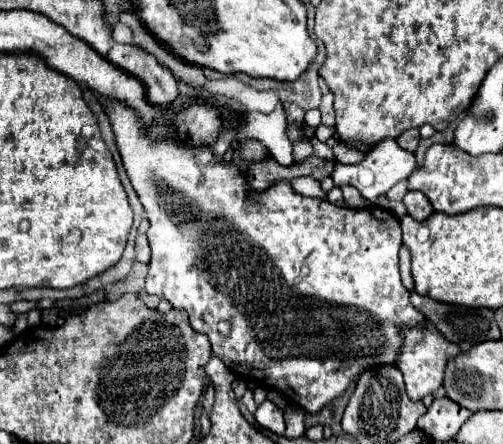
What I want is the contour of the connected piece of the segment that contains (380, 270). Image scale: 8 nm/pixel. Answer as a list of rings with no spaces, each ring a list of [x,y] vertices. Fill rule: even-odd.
[[[101,100],[105,114],[109,116],[123,166],[127,176],[147,212],[151,228],[147,230],[149,246],[151,246],[151,262],[147,274],[147,294],[155,294],[171,302],[173,308],[183,308],[189,314],[191,326],[197,332],[203,332],[211,340],[213,354],[225,362],[235,374],[239,372],[241,378],[255,376],[263,388],[275,388],[283,396],[289,396],[291,404],[301,406],[305,412],[319,412],[325,404],[339,398],[351,380],[361,376],[369,368],[377,368],[381,364],[393,364],[397,358],[397,348],[401,346],[401,330],[403,328],[421,328],[425,326],[423,314],[409,302],[409,292],[401,284],[399,278],[399,248],[401,248],[401,226],[393,212],[377,206],[367,208],[339,208],[331,202],[323,202],[317,198],[301,196],[293,190],[289,180],[281,180],[271,184],[263,192],[251,192],[247,186],[247,172],[241,172],[235,162],[225,162],[223,158],[213,156],[213,150],[207,146],[189,148],[175,132],[169,132],[163,138],[151,138],[149,126],[139,118],[139,114],[125,106],[125,102],[117,100]]]

